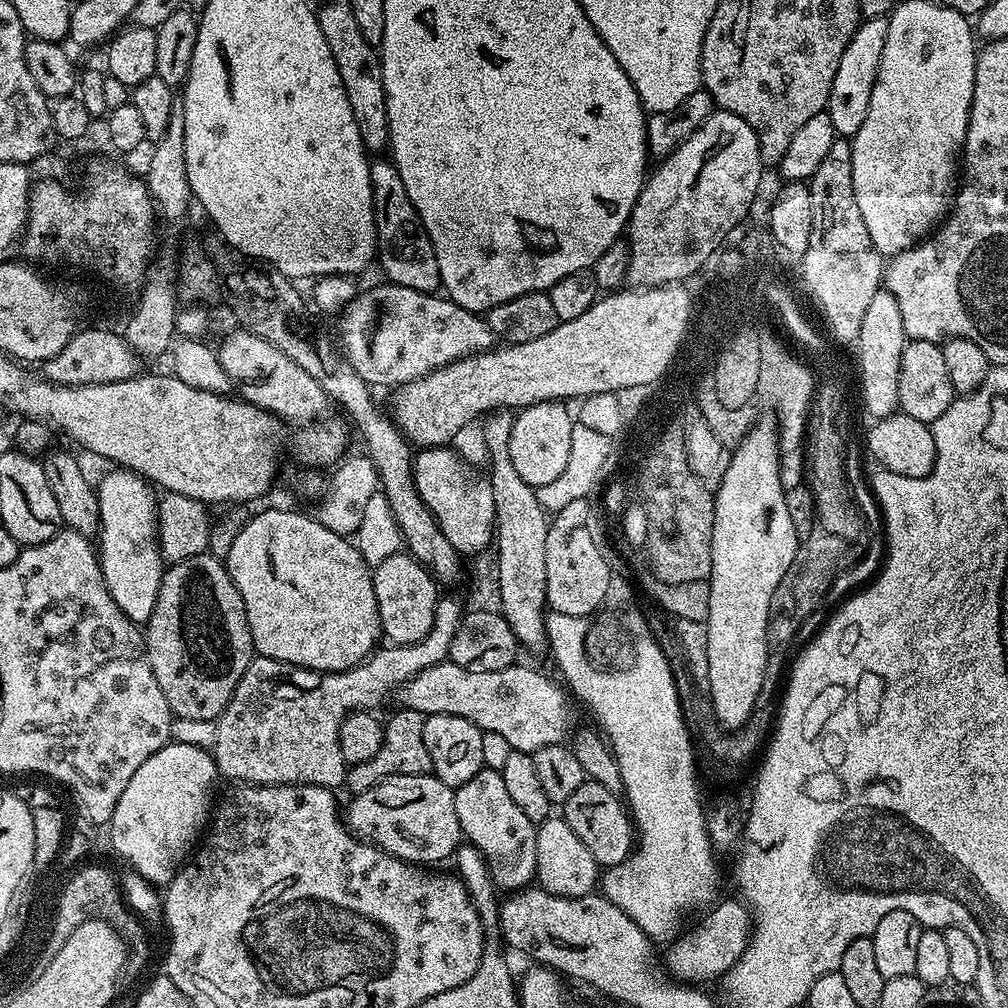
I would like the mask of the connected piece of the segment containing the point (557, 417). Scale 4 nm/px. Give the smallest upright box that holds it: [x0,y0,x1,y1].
[510,400,574,489]

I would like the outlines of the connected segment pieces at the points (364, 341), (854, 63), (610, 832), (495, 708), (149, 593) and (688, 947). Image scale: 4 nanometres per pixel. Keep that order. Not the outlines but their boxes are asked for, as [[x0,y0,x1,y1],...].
[[338,282,497,386],[826,16,888,137],[562,779,634,870],[398,662,572,752],[95,466,166,626],[662,899,754,986]]

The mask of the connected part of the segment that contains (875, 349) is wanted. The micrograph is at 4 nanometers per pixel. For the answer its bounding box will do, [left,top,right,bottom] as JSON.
[858,286,906,421]

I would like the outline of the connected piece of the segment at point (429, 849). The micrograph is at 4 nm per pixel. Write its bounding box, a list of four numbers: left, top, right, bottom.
[346,776,462,866]

